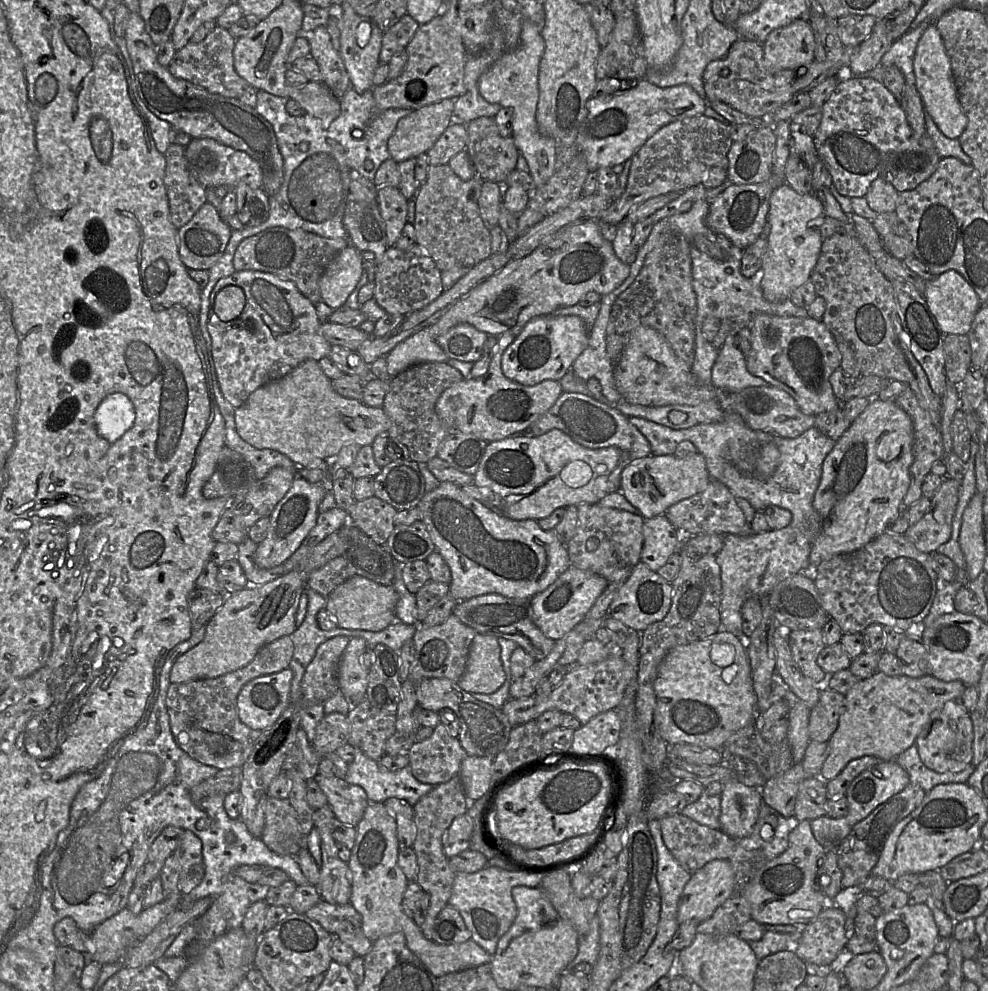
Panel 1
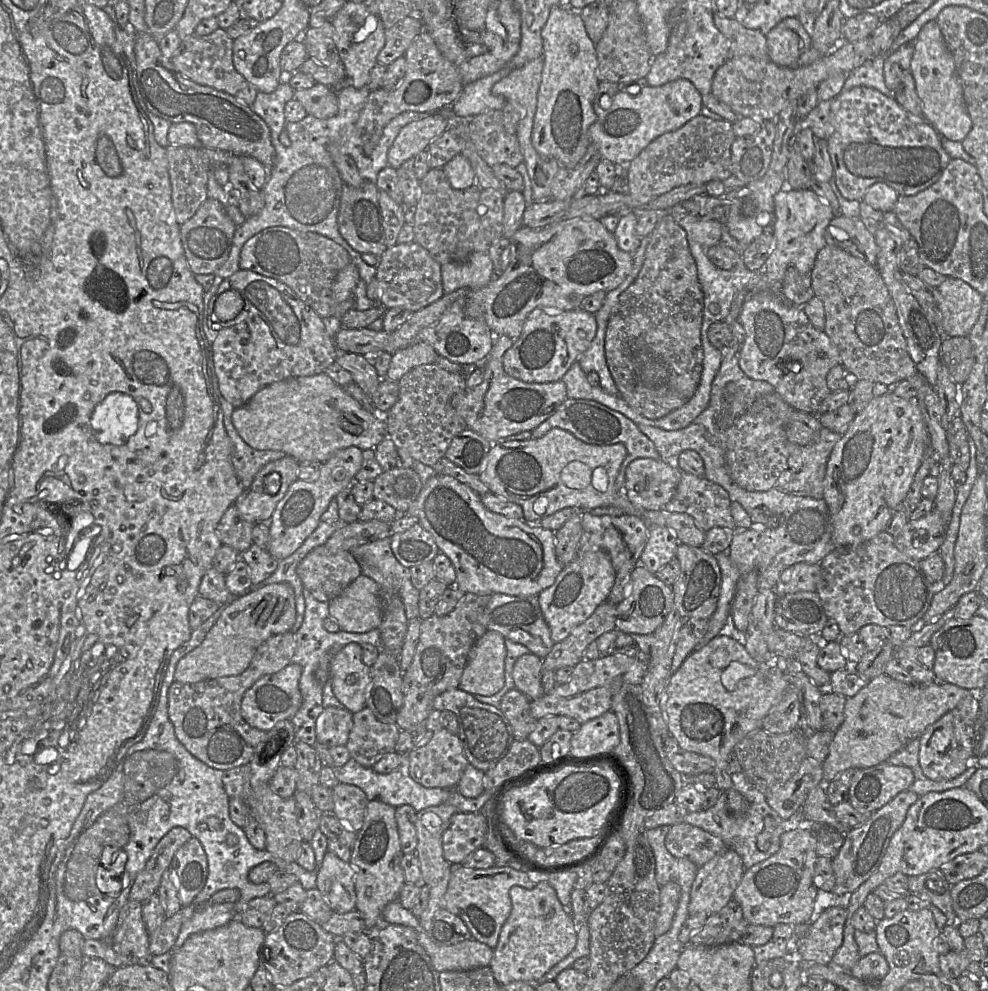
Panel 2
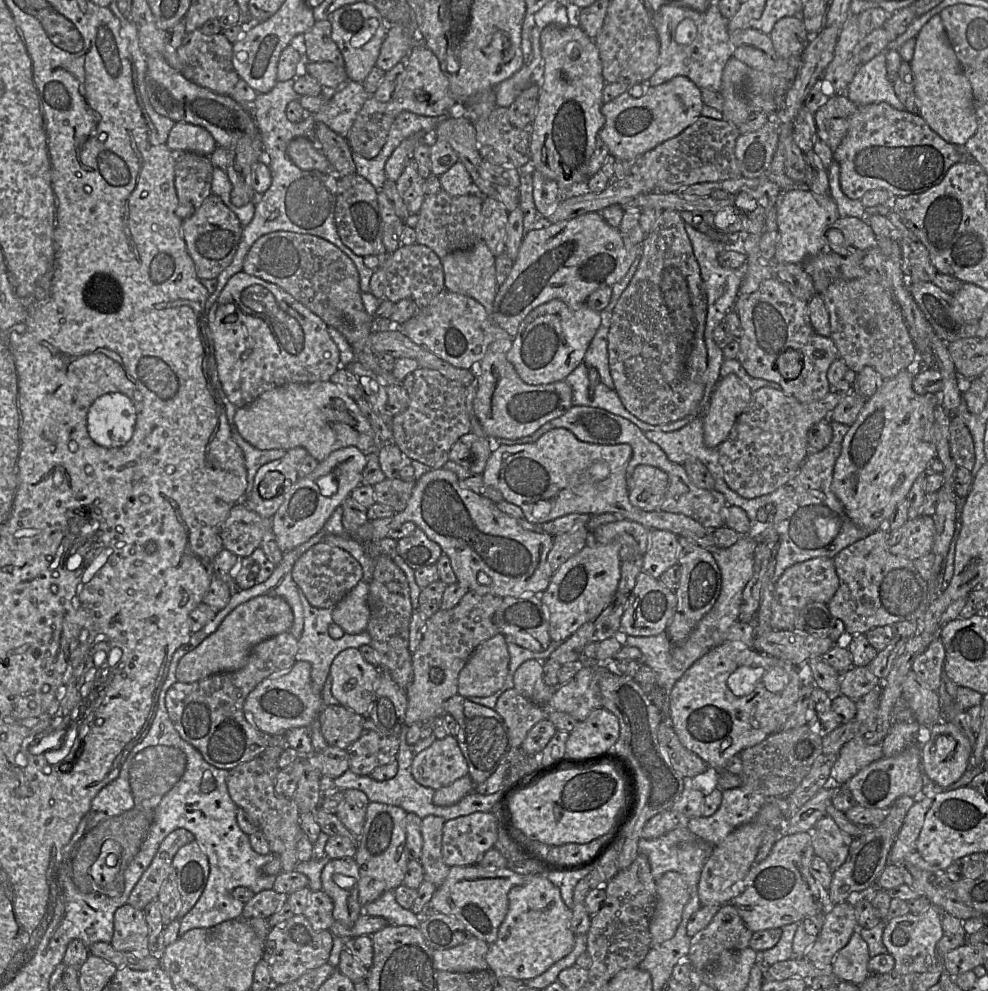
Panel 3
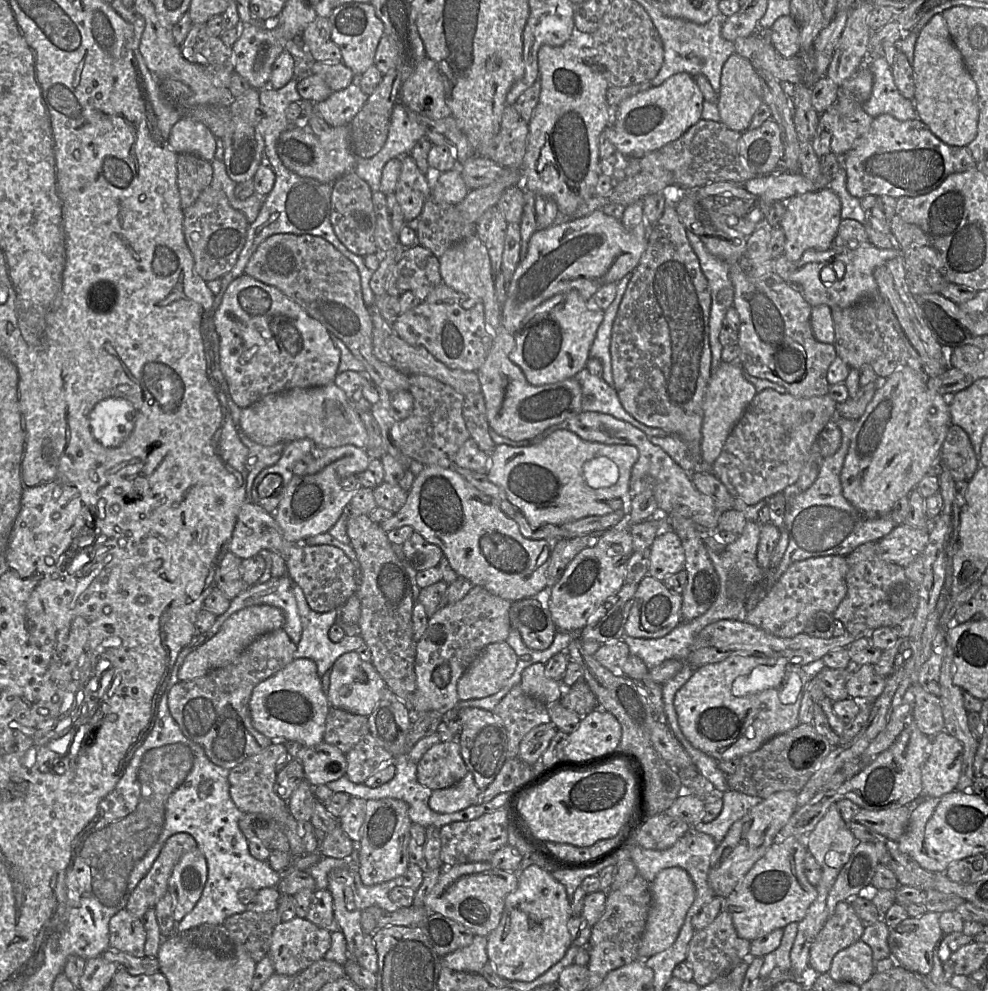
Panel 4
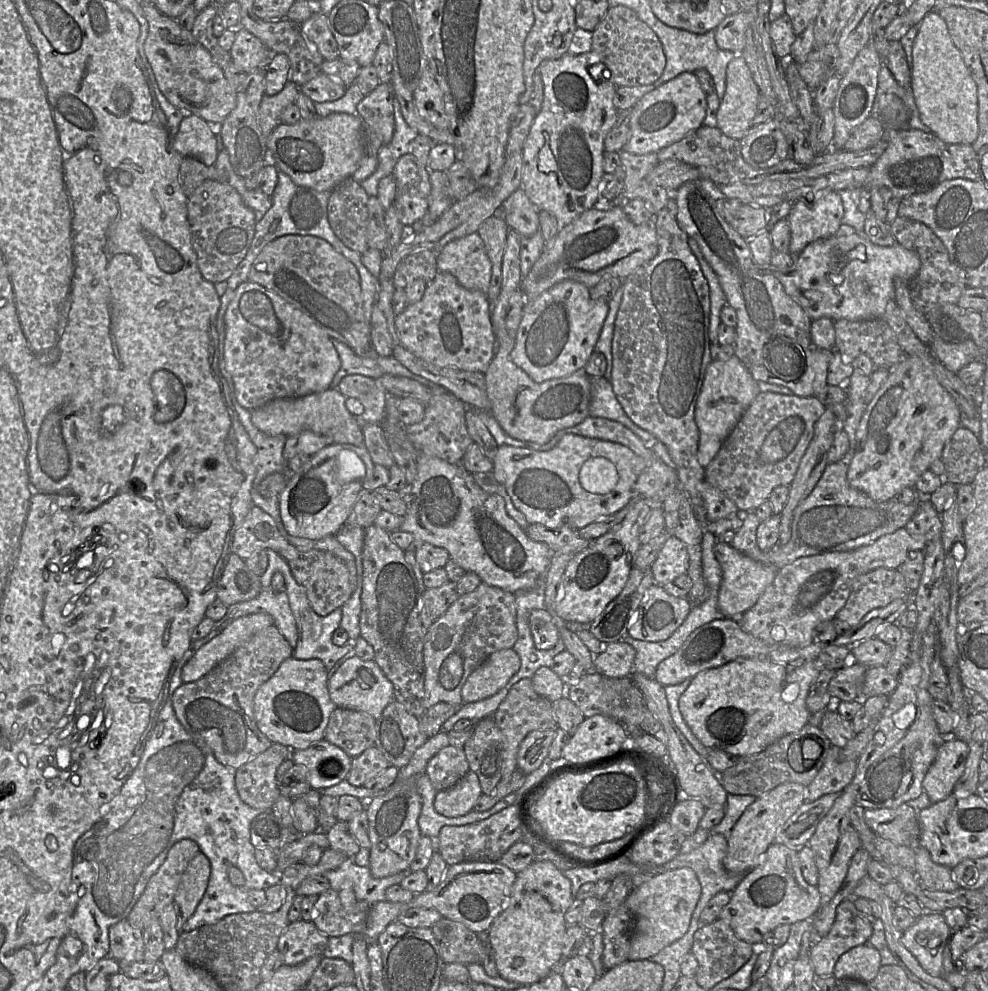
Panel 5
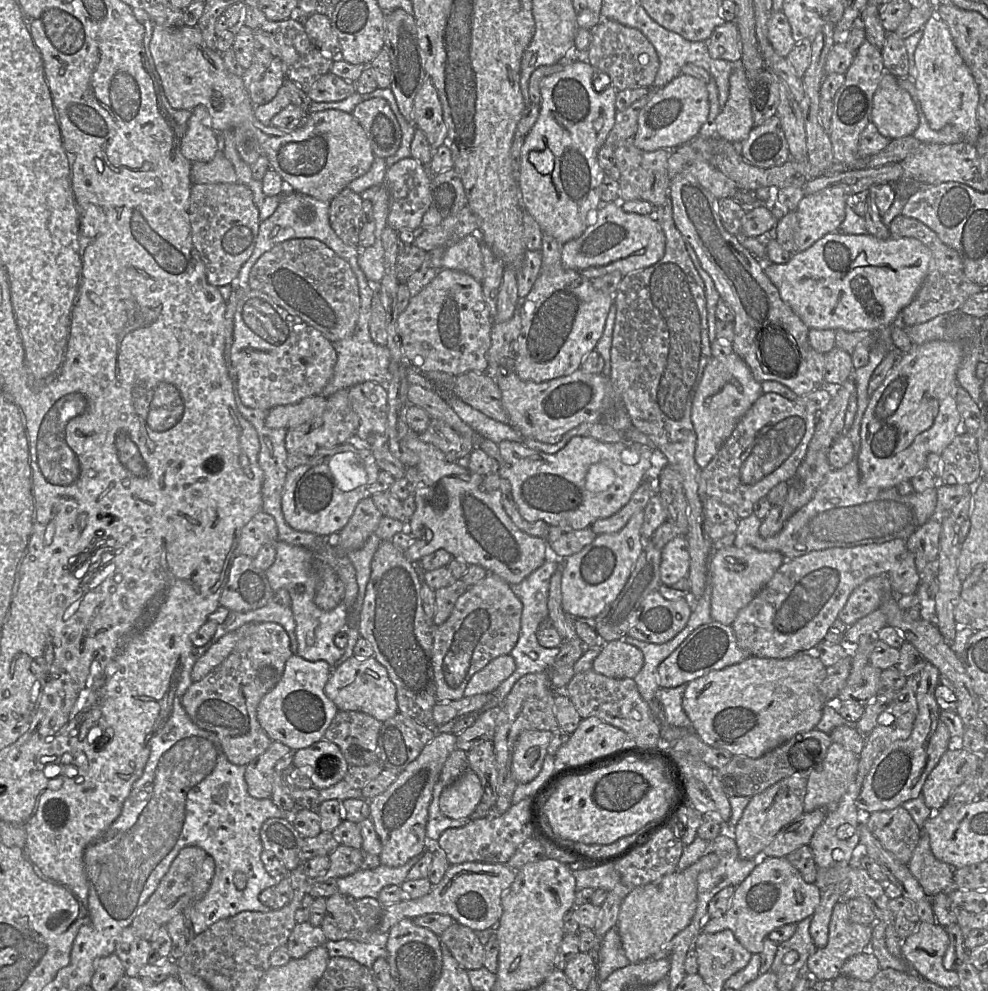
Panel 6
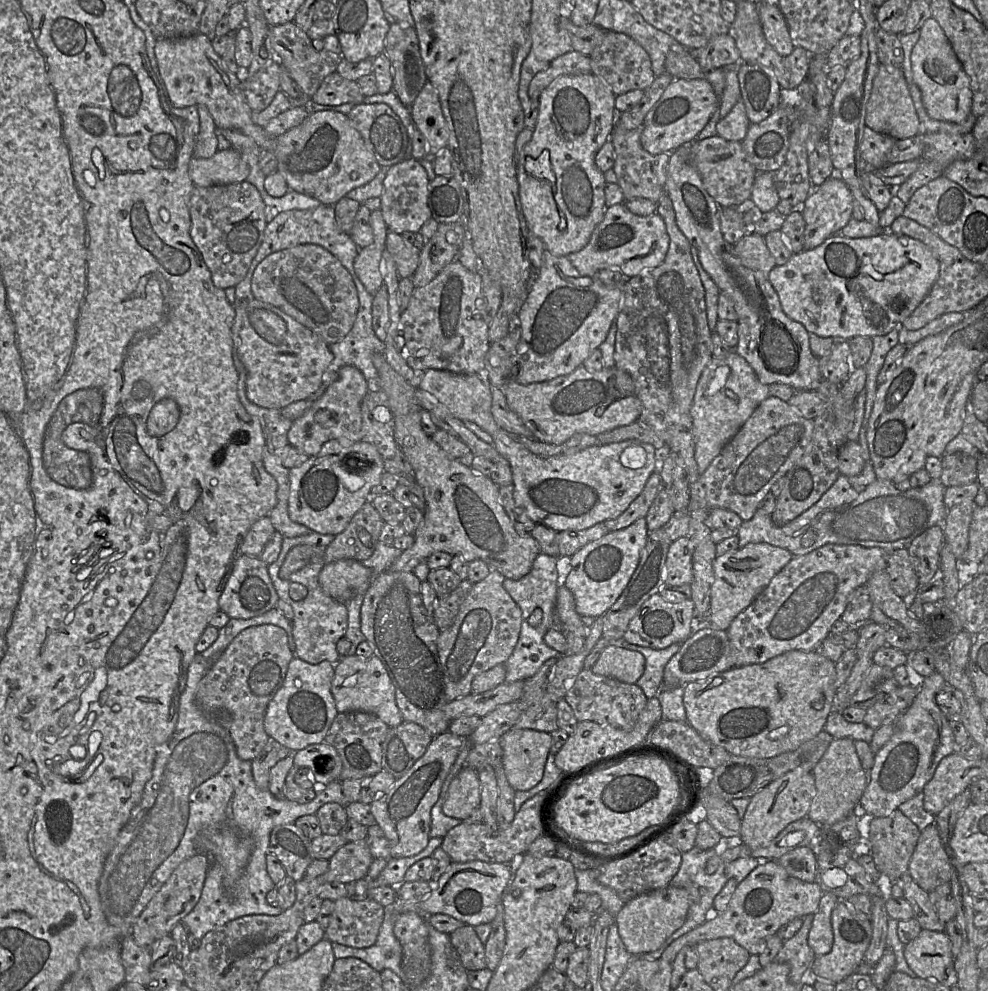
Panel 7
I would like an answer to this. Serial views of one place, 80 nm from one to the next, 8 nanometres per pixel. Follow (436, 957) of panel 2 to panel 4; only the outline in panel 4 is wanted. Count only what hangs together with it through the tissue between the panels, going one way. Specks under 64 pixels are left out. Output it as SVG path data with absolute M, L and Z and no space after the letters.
M475 935L469 946L441 957L441 966L455 971L481 974L482 968L489 961L486 949L486 937Z

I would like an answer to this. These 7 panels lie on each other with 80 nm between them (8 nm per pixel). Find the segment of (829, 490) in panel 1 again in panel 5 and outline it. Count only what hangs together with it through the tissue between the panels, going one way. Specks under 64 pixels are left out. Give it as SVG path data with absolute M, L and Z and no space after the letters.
M904 356L890 370L887 378L868 404L856 431L856 450L850 462L849 484L878 502L895 498L916 481L933 461L942 455L945 444L960 425L961 412L949 392L939 383L933 371L916 356Z

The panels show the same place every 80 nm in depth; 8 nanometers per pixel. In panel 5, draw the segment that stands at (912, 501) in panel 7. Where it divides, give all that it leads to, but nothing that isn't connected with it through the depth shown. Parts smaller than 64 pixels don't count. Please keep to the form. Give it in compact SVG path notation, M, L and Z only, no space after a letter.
M854 369L844 384L847 394L845 403L847 417L842 430L849 437L849 450L840 461L826 465L820 480L811 493L795 509L789 541L784 546L777 543L770 550L762 551L757 545L756 538L757 529L761 523L760 519L755 512L739 511L738 515L743 516L743 525L736 532L735 538L730 544L733 548L753 560L774 565L780 570L798 558L856 550L874 543L884 535L905 528L917 510L916 503L904 504L896 498L884 502L875 501L866 493L852 487L847 479L848 468L856 450L856 431L868 406L865 401L865 391L869 383L870 376L864 378L864 374L858 369Z

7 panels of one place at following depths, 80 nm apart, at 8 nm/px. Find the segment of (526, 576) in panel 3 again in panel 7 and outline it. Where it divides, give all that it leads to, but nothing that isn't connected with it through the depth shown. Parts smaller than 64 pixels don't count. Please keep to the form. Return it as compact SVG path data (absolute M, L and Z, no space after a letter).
M375 354L373 364L378 372L376 387L388 398L395 442L409 460L426 502L423 520L413 534L413 545L402 552L388 571L412 572L421 561L441 551L459 556L467 563L483 560L505 578L524 577L541 553L539 543L532 536L522 536L516 531L499 501L499 487L489 476L478 474L452 458L424 432L421 426L423 408L416 399L414 385L387 363L384 354Z

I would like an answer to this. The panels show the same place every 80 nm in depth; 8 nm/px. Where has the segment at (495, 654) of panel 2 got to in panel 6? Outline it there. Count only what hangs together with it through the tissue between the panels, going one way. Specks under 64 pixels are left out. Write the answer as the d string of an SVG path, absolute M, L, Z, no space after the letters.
M511 654L499 656L476 672L468 682L464 697L491 694L515 671L516 664Z

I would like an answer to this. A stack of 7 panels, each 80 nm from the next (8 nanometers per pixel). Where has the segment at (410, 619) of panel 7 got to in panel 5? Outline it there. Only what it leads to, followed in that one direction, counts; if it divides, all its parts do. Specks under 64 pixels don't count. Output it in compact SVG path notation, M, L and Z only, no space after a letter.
M375 524L364 530L362 564L360 637L373 647L373 660L393 684L394 699L401 703L407 712L419 718L426 710L424 707L425 666L423 646L427 629L422 626L420 620L422 595L417 587L416 578L411 566L404 558L404 551L391 540L389 532Z

